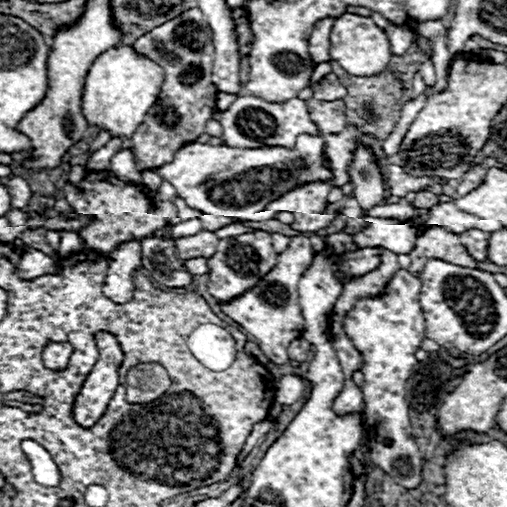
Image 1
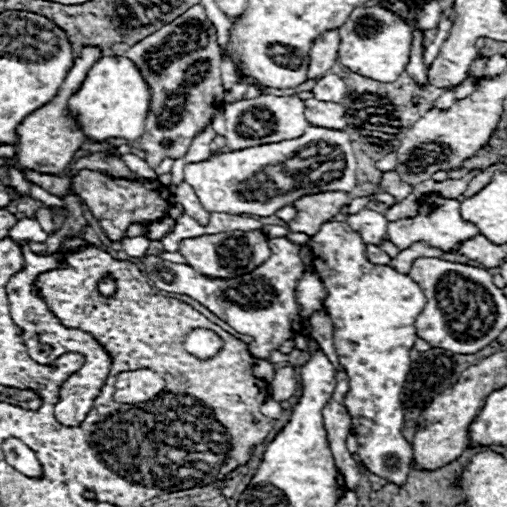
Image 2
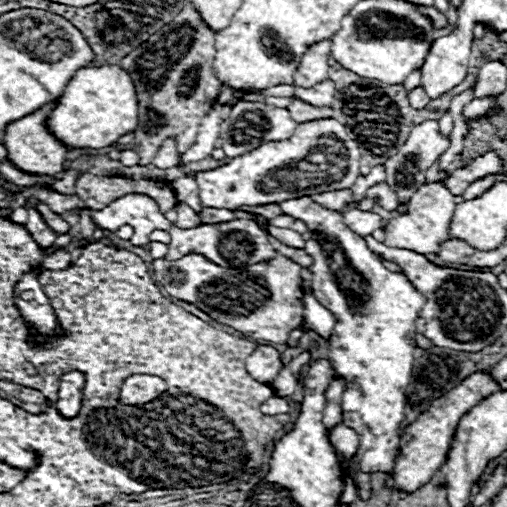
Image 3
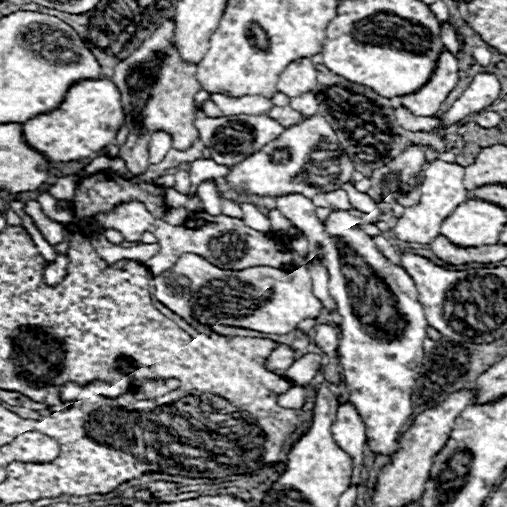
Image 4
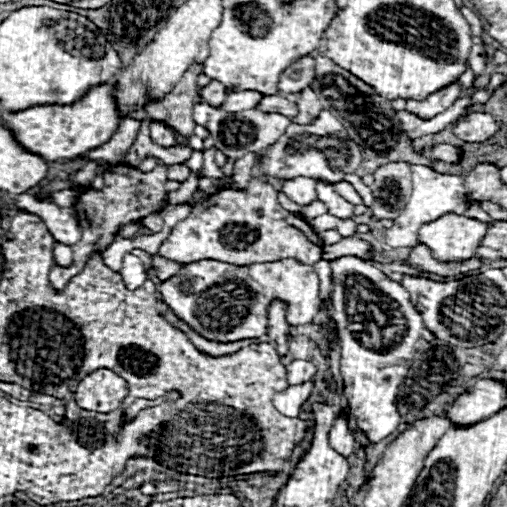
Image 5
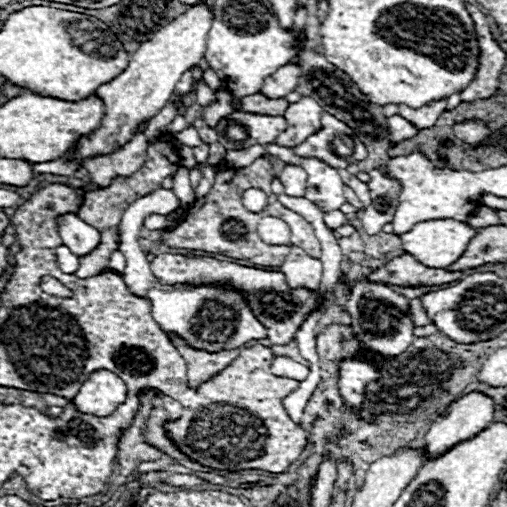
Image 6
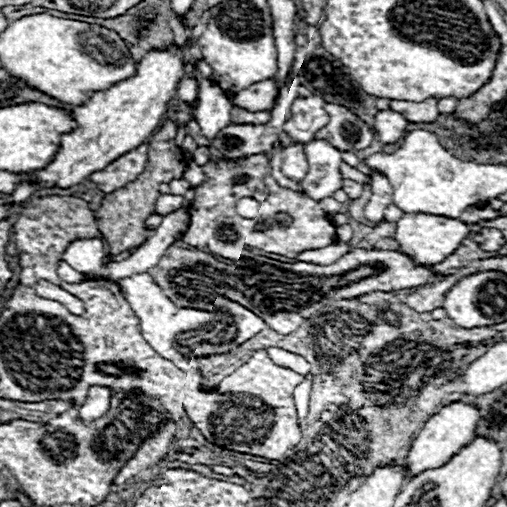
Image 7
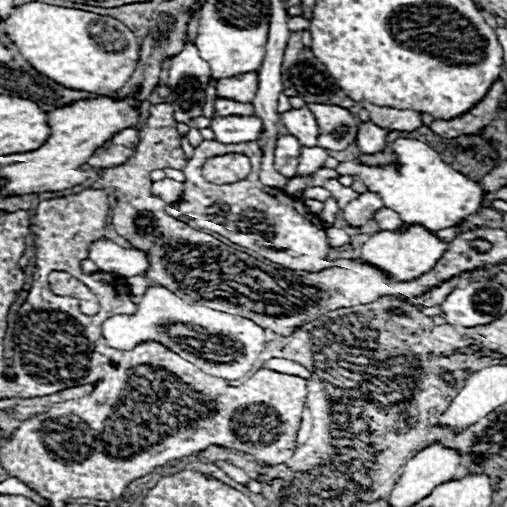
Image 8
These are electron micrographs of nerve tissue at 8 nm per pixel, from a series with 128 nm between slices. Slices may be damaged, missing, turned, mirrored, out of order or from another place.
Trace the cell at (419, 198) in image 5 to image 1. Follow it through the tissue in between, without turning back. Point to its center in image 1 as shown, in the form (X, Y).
(444, 217)

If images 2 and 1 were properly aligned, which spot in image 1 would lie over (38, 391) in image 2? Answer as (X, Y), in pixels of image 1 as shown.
(48, 391)

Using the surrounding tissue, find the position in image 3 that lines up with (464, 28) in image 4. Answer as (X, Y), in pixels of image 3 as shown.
(472, 22)

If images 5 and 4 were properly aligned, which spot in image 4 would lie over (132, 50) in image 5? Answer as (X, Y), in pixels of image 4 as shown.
(124, 56)

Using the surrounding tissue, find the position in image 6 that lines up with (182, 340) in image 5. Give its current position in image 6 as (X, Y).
(182, 340)

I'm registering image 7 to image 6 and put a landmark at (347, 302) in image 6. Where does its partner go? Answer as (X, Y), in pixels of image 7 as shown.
(350, 293)

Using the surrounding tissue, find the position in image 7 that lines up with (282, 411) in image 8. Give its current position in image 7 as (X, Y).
(276, 399)

